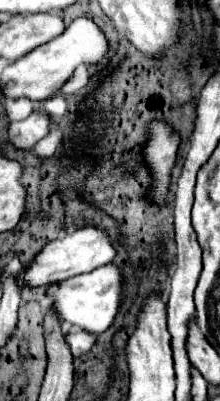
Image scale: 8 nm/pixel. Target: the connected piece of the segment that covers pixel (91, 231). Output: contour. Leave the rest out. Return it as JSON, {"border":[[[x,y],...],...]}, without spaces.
{"border":[[[86,226],[86,228],[80,228],[72,234],[66,234],[58,240],[52,240],[46,244],[46,248],[34,258],[34,262],[20,272],[20,282],[30,286],[30,288],[36,288],[36,286],[44,286],[44,284],[52,284],[52,282],[62,282],[62,280],[68,280],[72,276],[78,276],[78,274],[86,274],[98,266],[106,266],[110,264],[118,254],[118,246],[110,240],[108,232],[100,230],[100,228],[94,228],[94,226]]]}

